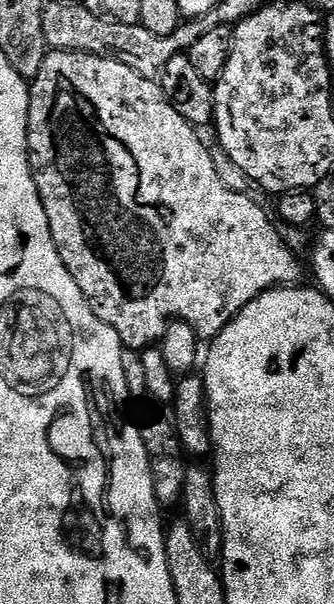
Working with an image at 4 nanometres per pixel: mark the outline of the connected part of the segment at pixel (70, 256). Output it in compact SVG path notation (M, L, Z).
M47 51L44 58L44 66L40 66L40 74L36 74L36 78L29 85L30 89L30 113L28 114L28 134L26 135L26 147L30 153L30 172L34 176L36 182L36 190L42 199L44 206L44 214L48 214L48 226L52 230L52 238L56 242L56 250L60 254L60 258L64 262L64 266L68 270L68 274L72 274L72 278L76 278L76 286L80 286L80 290L84 294L84 298L88 302L88 306L92 306L92 310L96 314L96 318L100 318L100 322L104 322L108 326L112 326L112 330L116 330L116 334L120 334L123 349L141 350L157 345L162 339L164 330L171 319L183 320L188 326L192 326L192 330L203 341L209 342L220 334L220 330L224 330L224 326L228 326L228 322L232 322L232 318L244 306L248 306L248 302L252 302L261 292L268 291L269 288L279 286L294 286L299 283L298 280L302 276L302 268L298 265L299 257L287 246L283 239L283 233L280 231L279 225L253 200L253 195L237 192L228 189L220 182L219 175L213 169L213 158L211 149L206 149L206 144L197 136L195 125L188 123L184 118L180 118L180 114L176 114L176 110L166 101L166 95L162 92L161 83L144 78L140 74L136 74L128 66L124 66L120 62L111 60L108 56L93 56L87 52L56 52Z

